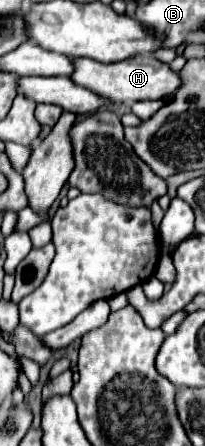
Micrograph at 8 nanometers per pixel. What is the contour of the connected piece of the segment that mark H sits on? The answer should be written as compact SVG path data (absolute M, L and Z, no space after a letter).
M138 54L132 58L126 58L122 62L96 62L92 58L72 58L74 72L70 74L70 80L98 96L102 96L108 102L138 102L138 100L160 100L166 94L172 94L178 90L178 74L168 68L168 64L158 62L150 54Z

